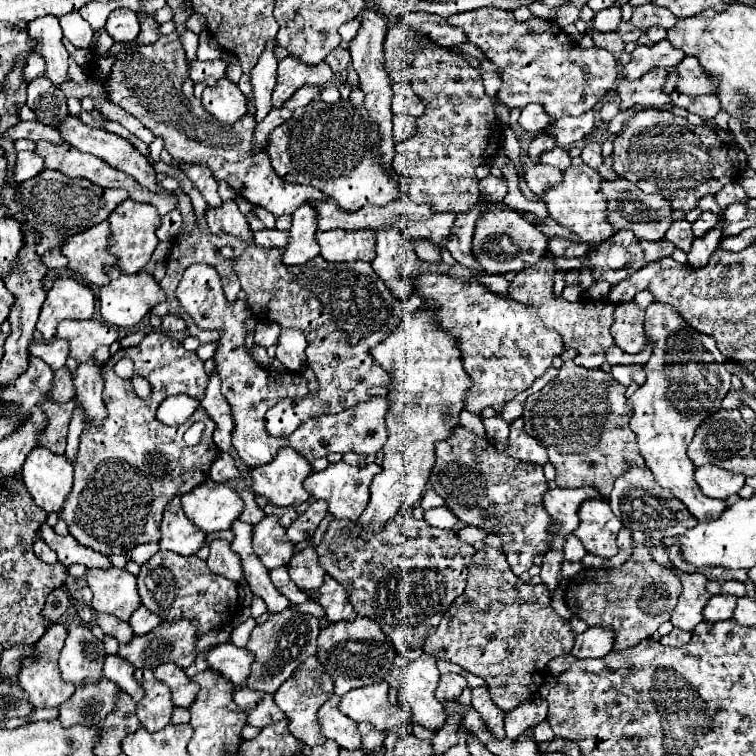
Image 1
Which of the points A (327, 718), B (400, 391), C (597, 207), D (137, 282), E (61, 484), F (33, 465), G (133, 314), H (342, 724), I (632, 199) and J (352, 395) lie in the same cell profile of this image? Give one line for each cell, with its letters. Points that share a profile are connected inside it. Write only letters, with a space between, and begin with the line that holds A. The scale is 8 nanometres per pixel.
A H
B
C
D G
E F
I
J

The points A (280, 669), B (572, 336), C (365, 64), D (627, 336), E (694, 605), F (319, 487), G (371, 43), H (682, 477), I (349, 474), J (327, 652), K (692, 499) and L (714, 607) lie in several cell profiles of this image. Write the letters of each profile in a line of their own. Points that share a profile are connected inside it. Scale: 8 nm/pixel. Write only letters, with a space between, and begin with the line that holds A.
A
B
C G
D
E
F I
H K
J
L

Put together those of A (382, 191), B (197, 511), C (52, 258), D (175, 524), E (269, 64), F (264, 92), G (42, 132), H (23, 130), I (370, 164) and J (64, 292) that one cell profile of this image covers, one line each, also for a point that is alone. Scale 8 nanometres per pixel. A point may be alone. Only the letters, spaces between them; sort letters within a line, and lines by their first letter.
A I
B
C
D
E F
G H
J

